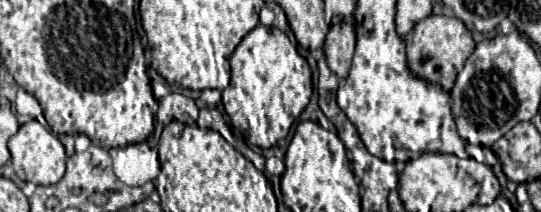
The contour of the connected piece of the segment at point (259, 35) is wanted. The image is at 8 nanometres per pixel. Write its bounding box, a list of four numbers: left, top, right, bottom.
[222,25,312,149]

